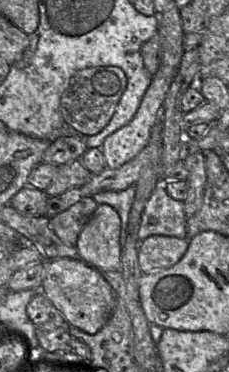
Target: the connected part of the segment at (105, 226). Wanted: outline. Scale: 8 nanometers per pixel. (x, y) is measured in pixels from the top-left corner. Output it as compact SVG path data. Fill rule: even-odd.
M107 204L98 205L76 242L80 259L100 272L120 271L120 231L116 210Z

